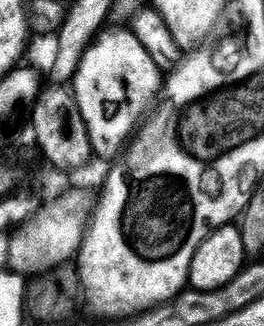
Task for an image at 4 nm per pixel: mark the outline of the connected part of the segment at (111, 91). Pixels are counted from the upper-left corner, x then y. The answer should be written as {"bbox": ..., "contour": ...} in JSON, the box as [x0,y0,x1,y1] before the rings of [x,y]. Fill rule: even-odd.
{"bbox":[75,28,162,159],"contour":[[[108,28],[81,56],[80,65],[75,70],[75,82],[76,103],[82,112],[82,120],[86,120],[93,151],[99,157],[101,154],[104,158],[115,159],[125,149],[126,143],[141,125],[146,111],[161,93],[162,72],[156,67],[154,60],[150,60],[150,52],[146,52],[146,48],[138,44],[131,29]]]}

